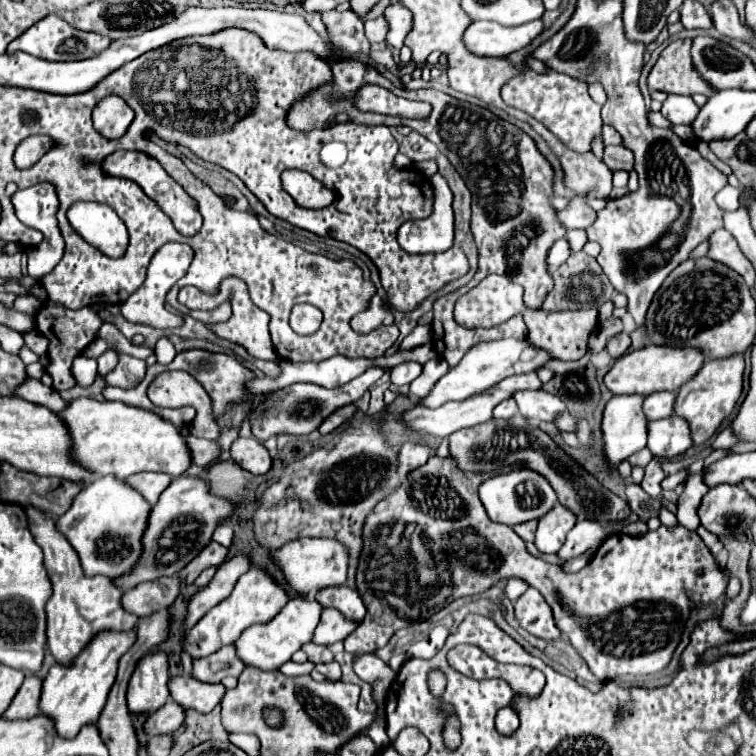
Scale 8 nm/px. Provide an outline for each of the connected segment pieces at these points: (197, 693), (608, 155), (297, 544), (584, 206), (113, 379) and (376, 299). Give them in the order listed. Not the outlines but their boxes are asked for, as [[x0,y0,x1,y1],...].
[[170,677,224,713],[604,145,634,171],[274,539,348,595],[558,193,596,229],[104,353,146,387],[350,293,393,334]]

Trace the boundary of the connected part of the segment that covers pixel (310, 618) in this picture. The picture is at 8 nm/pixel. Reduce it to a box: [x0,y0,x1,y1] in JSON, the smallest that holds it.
[234,597,322,671]

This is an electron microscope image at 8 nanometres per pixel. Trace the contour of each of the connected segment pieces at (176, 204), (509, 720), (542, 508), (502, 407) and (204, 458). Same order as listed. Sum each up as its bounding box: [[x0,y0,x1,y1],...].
[[100,151,202,237],[496,707,520,735],[478,469,556,527],[494,399,518,419],[188,435,220,465]]

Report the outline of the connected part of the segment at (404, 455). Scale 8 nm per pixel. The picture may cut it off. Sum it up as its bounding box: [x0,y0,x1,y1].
[398,443,432,479]

